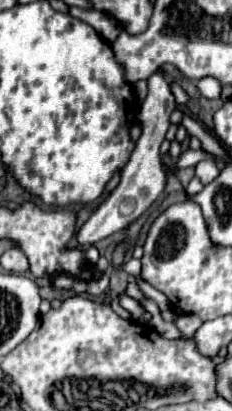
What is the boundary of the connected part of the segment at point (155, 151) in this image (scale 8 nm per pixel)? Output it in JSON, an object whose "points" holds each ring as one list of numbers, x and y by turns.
{"points":[[157,72,157,74,149,76,147,84,149,84,149,94,143,100,141,110,139,110,139,120,143,124,143,134,135,142,135,150,133,150,129,162,125,164,125,168,121,170,121,182,119,182,119,186,101,202,101,206,91,214,91,218,77,232,77,244,79,244,79,248,97,244,99,240,103,240,103,238,107,238,107,236,123,230,127,224,131,224,133,220,137,220,143,212,147,212,149,206,165,190,167,174,163,172,163,166,161,166,159,146,165,140,165,132,171,126,169,116,171,116,171,112,175,110,177,104,175,104,175,98,173,98,173,92,171,92,171,84,169,84,165,72]]}

